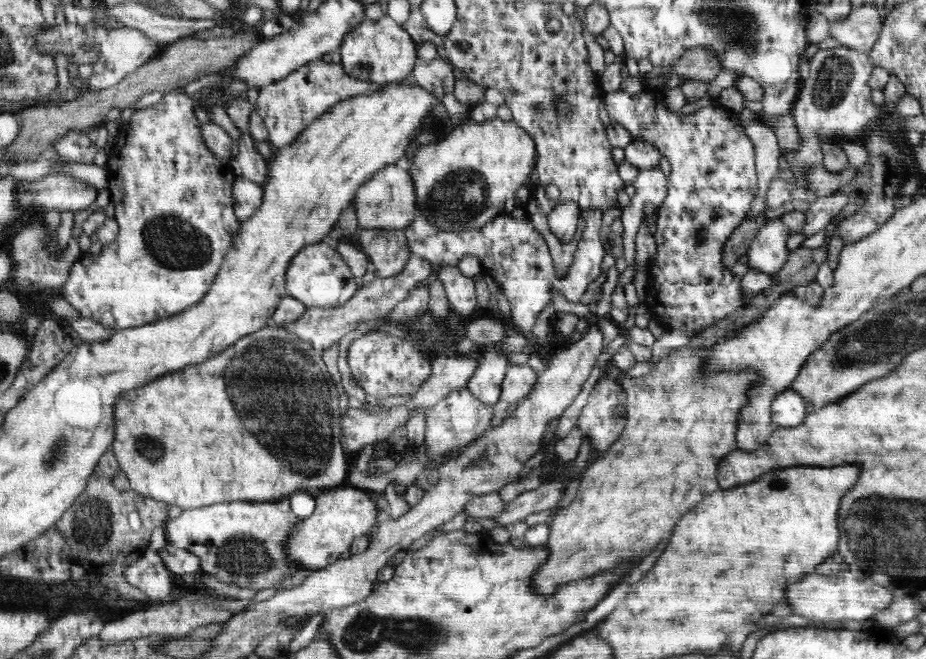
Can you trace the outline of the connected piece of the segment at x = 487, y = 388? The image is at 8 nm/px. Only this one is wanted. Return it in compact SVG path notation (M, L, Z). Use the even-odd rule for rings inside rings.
M493 344L493 350L488 349L478 355L478 358L475 360L475 374L471 376L466 387L484 404L496 404L500 401L500 386L504 381L505 372L508 366L510 365L505 356L501 354L501 349L495 348L495 345Z

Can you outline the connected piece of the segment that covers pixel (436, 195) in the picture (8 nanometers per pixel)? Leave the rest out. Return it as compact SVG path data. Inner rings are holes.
M499 118L473 123L470 120L455 128L444 140L436 144L422 145L413 152L414 160L405 165L410 168L414 182L414 195L417 197L417 212L433 221L446 232L463 232L468 229L482 228L495 216L505 213L504 204L514 197L520 186L528 185L530 174L536 168L537 152L534 138L512 121Z

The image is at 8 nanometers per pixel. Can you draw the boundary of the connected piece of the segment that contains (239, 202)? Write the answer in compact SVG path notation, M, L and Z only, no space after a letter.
M238 177L233 184L233 207L237 219L245 221L258 210L263 201L263 187Z

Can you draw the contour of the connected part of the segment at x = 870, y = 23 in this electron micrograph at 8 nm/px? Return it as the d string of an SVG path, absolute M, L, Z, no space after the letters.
M875 3L854 7L844 20L830 22L832 38L844 47L869 54L882 30L882 19Z

